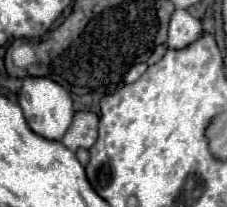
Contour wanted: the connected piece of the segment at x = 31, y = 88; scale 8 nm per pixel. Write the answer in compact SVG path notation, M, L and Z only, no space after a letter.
M24 78L18 102L24 110L28 126L48 138L62 140L72 122L72 98L70 92L50 78Z

